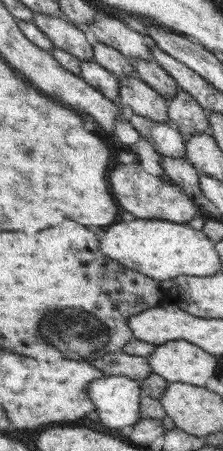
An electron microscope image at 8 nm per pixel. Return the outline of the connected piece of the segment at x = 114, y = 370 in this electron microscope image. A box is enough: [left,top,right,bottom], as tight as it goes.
[90,350,152,384]

